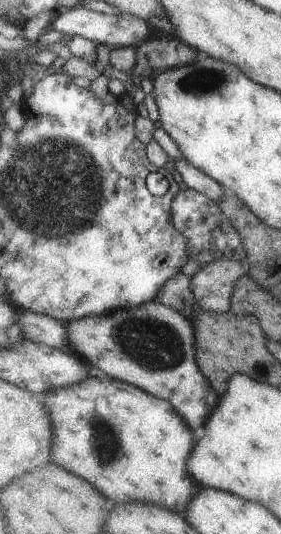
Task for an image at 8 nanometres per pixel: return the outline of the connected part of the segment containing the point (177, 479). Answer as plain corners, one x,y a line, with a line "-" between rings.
91,375
76,385
50,390
44,399
54,424
53,462
93,482
107,498
115,502
157,502
160,507
179,513
186,510
193,497
200,493
201,484
187,472
187,458
195,448
193,432
165,399
151,396
125,381
109,379
107,375

